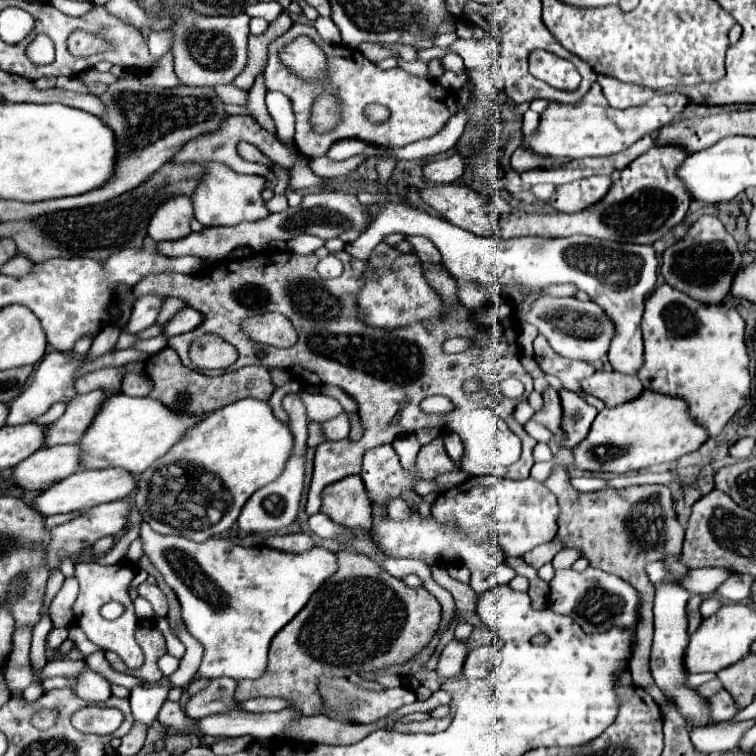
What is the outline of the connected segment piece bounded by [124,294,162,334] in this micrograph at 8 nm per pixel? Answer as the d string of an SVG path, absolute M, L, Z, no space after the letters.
M142 296L138 298L136 306L132 308L132 314L130 314L130 320L128 324L124 326L126 332L130 334L136 334L148 326L152 326L156 322L156 316L158 316L158 310L162 306L162 298L158 296Z

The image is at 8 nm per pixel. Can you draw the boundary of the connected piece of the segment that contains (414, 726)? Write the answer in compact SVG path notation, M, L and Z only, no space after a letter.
M440 718L440 720L424 720L424 722L410 722L410 724L396 724L392 726L392 730L398 732L426 732L426 734L434 734L434 732L442 732L450 726L450 718Z

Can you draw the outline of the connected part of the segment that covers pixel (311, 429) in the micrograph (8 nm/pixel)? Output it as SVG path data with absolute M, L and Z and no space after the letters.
M310 422L308 424L308 446L310 448L316 448L318 444L322 444L326 438L324 438L324 434L322 434L322 428L320 428L320 424L318 422Z

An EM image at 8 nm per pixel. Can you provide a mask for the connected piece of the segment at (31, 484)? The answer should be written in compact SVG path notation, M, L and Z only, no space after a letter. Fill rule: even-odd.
M52 446L40 448L12 470L12 484L22 490L38 492L44 490L80 468L78 446Z

